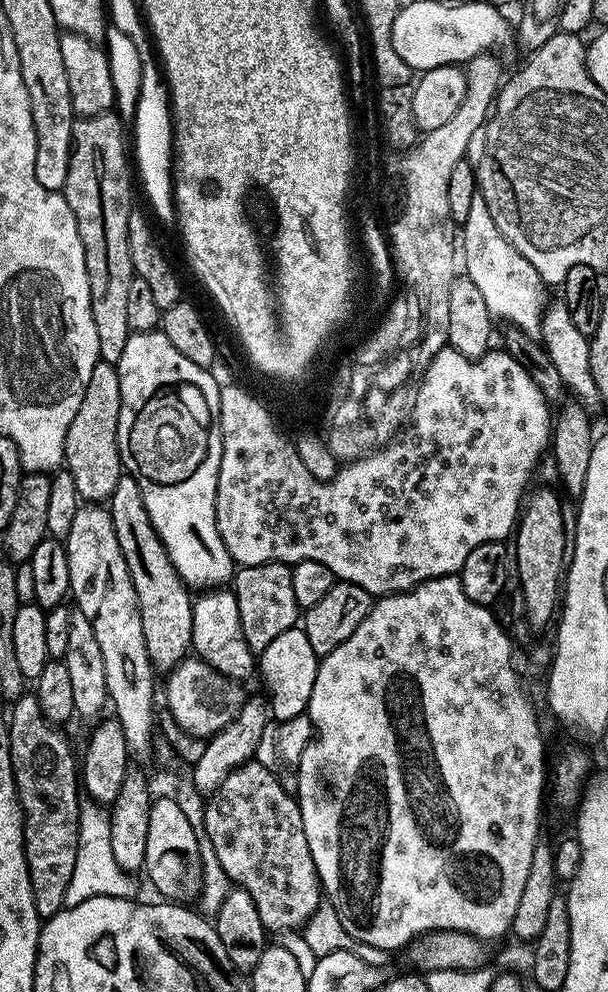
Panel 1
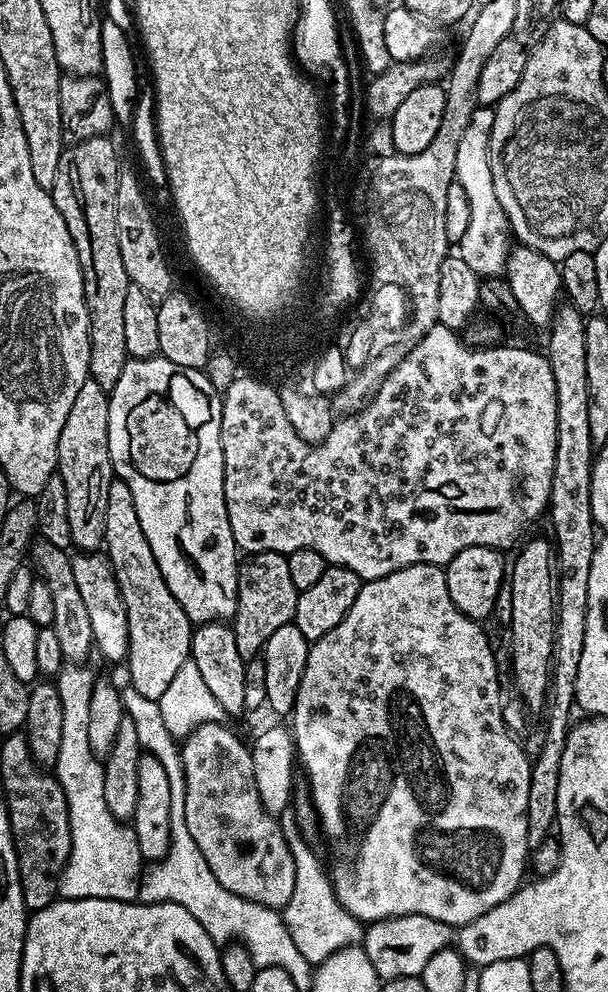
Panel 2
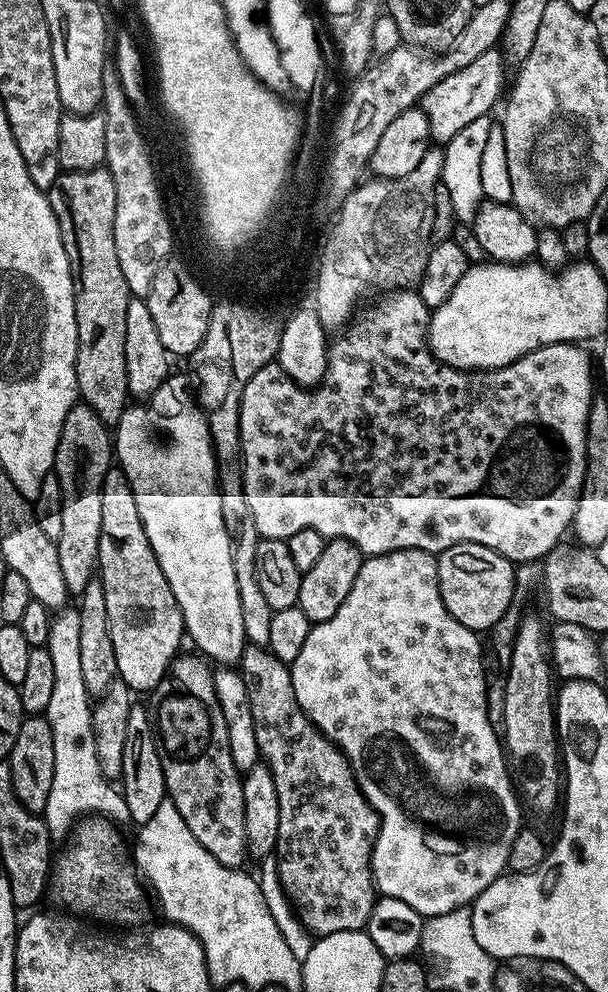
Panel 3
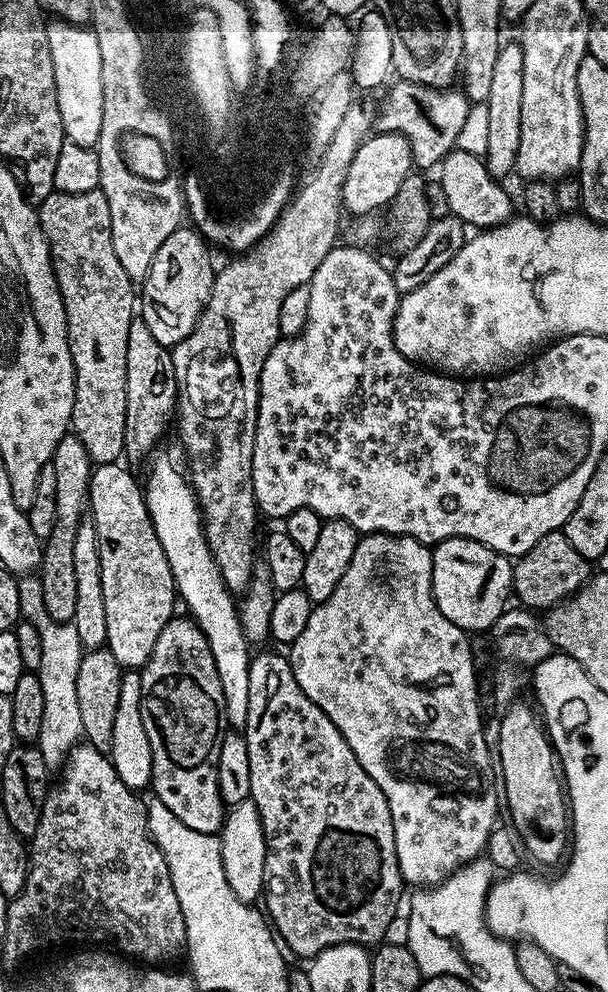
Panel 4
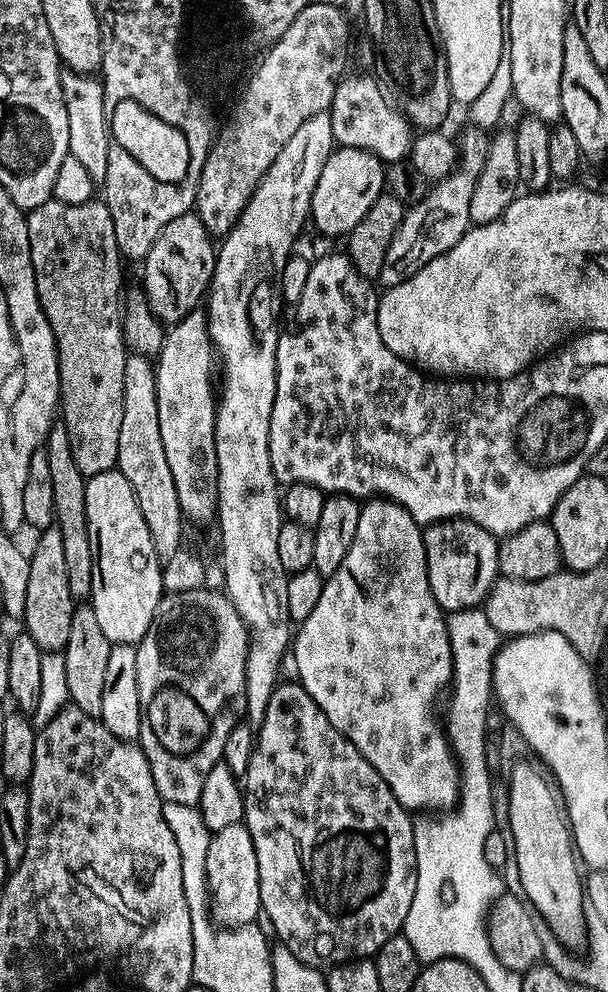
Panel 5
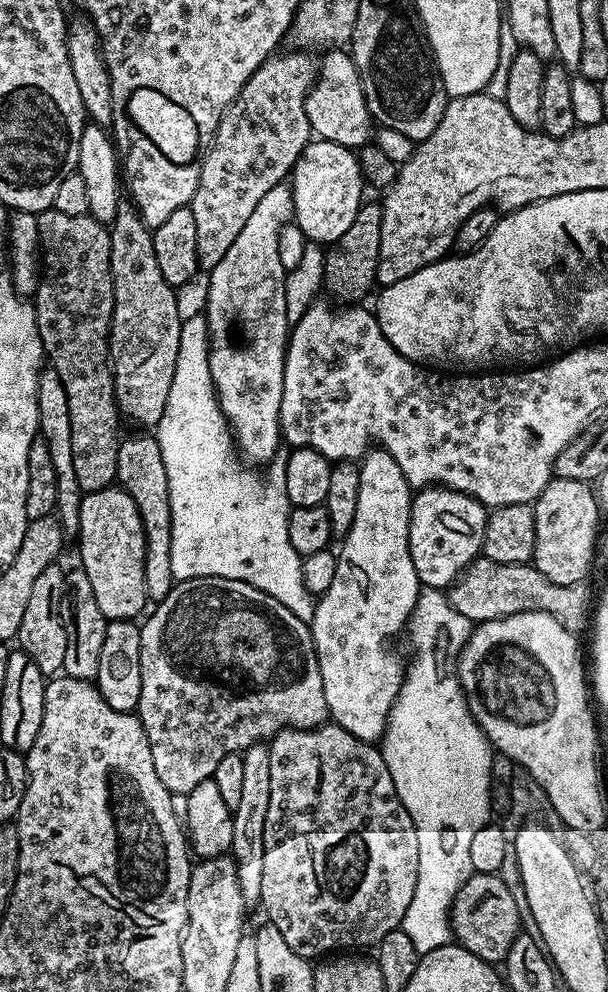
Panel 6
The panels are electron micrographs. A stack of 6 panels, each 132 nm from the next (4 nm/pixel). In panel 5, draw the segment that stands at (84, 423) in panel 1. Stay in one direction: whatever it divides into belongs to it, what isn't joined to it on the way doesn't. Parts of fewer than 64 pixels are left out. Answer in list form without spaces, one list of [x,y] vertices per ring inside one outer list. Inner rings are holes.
[[[55,526],[43,529],[39,533],[36,545],[30,548],[28,557],[30,576],[26,589],[26,610],[22,617],[23,631],[40,647],[40,651],[63,652],[70,638],[70,622],[74,601],[70,594],[70,585],[66,578],[66,562],[62,547],[62,530]]]

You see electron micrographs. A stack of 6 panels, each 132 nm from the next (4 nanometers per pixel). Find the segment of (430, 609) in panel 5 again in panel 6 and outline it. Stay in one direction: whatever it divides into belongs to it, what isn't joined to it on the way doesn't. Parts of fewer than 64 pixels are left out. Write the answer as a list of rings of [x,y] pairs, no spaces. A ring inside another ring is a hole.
[[[379,446],[373,447],[364,453],[359,461],[358,467],[358,506],[354,513],[354,522],[350,526],[350,530],[342,538],[340,550],[336,557],[337,570],[334,571],[334,580],[330,588],[315,601],[316,609],[310,621],[312,630],[312,641],[314,642],[314,650],[318,658],[318,670],[322,670],[322,690],[326,693],[326,706],[328,707],[329,717],[338,725],[344,728],[350,734],[354,734],[354,738],[359,740],[367,740],[376,742],[383,737],[384,729],[388,727],[388,712],[394,706],[396,696],[400,693],[400,688],[404,684],[406,675],[405,661],[400,661],[394,653],[388,649],[388,643],[399,634],[405,631],[406,625],[411,621],[412,611],[420,597],[420,589],[422,587],[418,574],[414,570],[414,562],[410,558],[410,510],[412,509],[412,498],[414,489],[408,484],[406,474],[402,474],[402,470],[398,467],[398,462],[394,462],[394,458],[390,458],[390,454],[384,448]]]

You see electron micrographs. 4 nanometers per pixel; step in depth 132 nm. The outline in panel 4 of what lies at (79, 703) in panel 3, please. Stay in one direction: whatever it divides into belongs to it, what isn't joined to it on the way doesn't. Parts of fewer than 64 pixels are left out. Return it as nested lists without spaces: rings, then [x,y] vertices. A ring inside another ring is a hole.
[[[27,576],[19,579],[20,611],[23,623],[34,626],[38,630],[38,638],[42,638],[42,662],[38,675],[42,682],[42,699],[46,706],[46,718],[42,722],[42,734],[38,741],[40,753],[49,770],[60,770],[73,748],[81,743],[82,713],[78,707],[78,666],[86,649],[80,645],[78,630],[74,630],[71,622],[59,624],[46,610],[46,602],[42,597],[42,586],[39,577]]]

